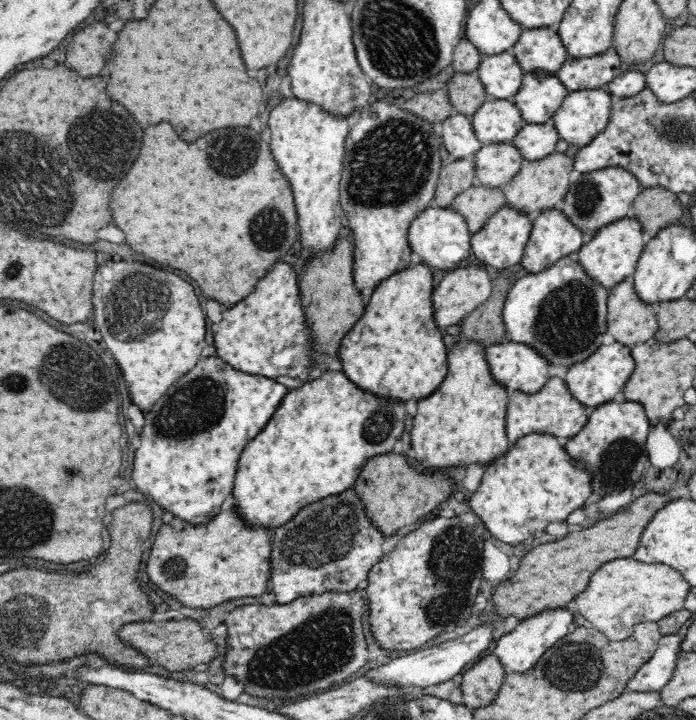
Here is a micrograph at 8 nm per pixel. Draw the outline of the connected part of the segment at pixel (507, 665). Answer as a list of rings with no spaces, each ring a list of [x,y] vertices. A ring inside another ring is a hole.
[[[567,608],[549,609],[544,613],[523,619],[522,623],[497,641],[493,654],[497,656],[506,672],[526,674],[528,670],[532,670],[536,666],[536,662],[548,648],[552,648],[558,640],[564,639],[564,636],[570,634],[573,629],[573,614]]]

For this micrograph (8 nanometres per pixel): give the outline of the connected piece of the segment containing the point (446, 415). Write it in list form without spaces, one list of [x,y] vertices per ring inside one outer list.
[[[460,339],[448,351],[447,363],[448,372],[440,388],[432,392],[428,398],[422,398],[417,402],[417,413],[413,417],[410,431],[411,445],[415,452],[414,460],[418,460],[424,472],[447,471],[447,468],[458,466],[468,468],[470,464],[479,464],[480,467],[486,468],[510,449],[504,423],[510,394],[491,375],[482,342]]]

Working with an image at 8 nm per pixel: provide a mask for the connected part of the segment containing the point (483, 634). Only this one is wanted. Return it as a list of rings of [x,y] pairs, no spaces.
[[[490,624],[478,625],[472,629],[472,632],[464,634],[456,640],[445,641],[427,649],[416,648],[414,654],[393,659],[388,664],[370,669],[363,676],[372,679],[374,683],[396,685],[396,687],[418,686],[418,688],[426,688],[432,684],[446,682],[456,674],[460,674],[464,668],[472,667],[482,656],[485,656],[488,644],[492,642],[492,630],[494,627],[492,628]]]

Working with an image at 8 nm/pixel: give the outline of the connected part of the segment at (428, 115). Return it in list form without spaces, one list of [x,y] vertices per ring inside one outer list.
[[[446,88],[418,93],[404,104],[406,112],[414,112],[420,118],[439,127],[446,118],[456,116],[455,108],[450,104]]]

